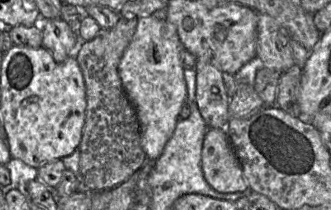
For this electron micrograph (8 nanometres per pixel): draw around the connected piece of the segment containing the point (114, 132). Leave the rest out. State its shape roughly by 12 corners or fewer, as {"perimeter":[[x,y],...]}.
{"perimeter":[[138,17],[80,41],[87,107],[77,192],[147,160],[118,71]]}

